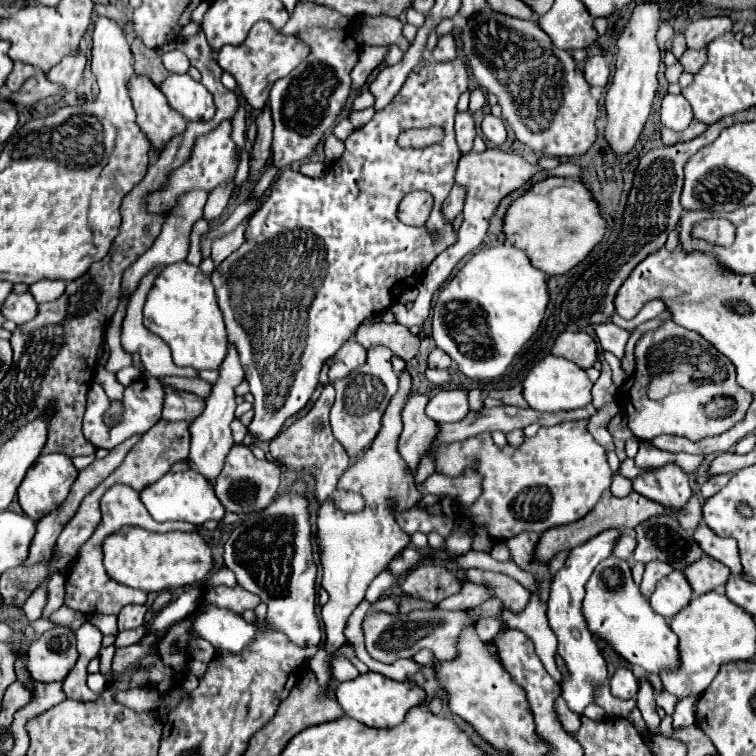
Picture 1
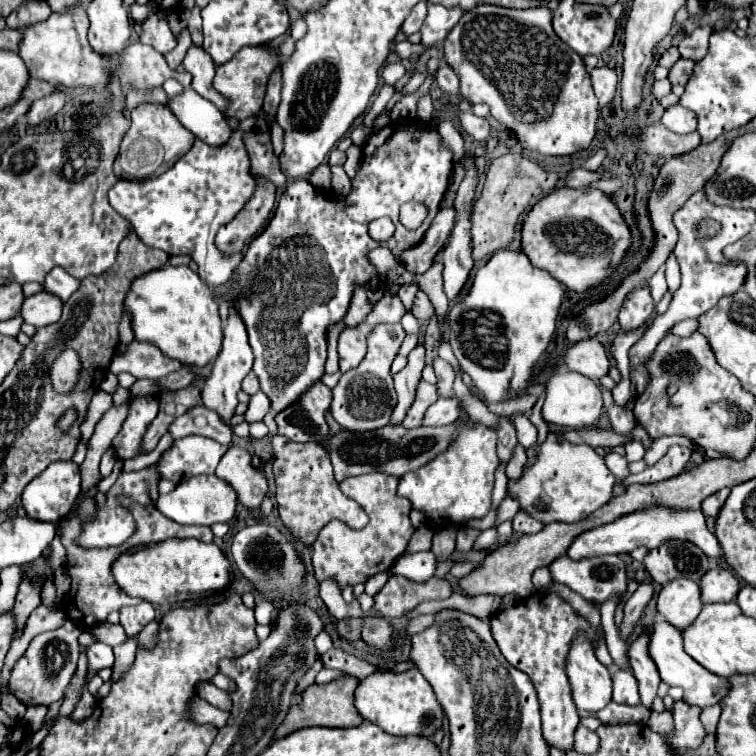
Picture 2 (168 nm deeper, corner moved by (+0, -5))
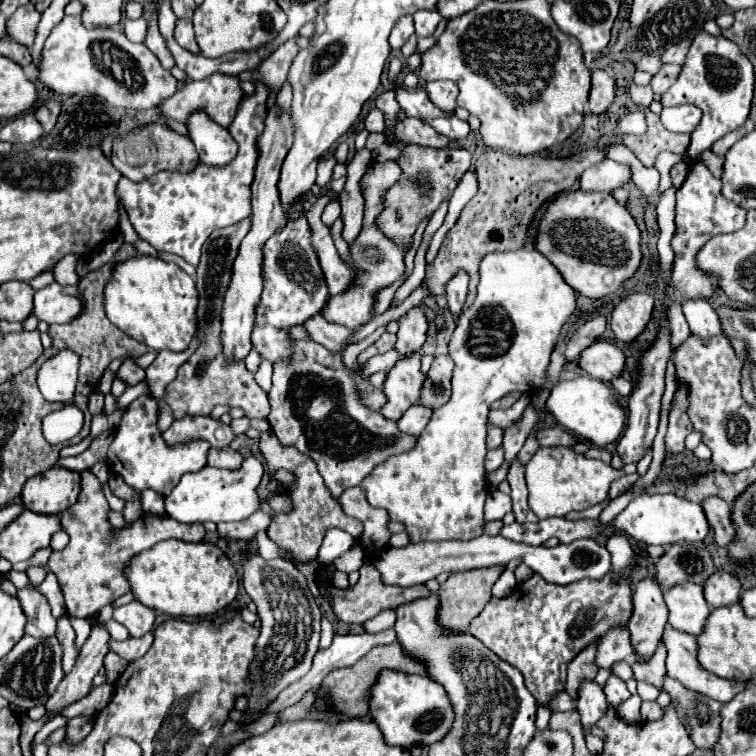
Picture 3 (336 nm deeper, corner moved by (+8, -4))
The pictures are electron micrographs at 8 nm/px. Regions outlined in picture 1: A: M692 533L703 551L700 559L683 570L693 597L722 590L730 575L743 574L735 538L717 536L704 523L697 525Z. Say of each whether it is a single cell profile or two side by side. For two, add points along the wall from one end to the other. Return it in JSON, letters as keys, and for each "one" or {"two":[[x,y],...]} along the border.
{"A":{"two":[[703,553],[719,560],[729,569],[731,574]]}}

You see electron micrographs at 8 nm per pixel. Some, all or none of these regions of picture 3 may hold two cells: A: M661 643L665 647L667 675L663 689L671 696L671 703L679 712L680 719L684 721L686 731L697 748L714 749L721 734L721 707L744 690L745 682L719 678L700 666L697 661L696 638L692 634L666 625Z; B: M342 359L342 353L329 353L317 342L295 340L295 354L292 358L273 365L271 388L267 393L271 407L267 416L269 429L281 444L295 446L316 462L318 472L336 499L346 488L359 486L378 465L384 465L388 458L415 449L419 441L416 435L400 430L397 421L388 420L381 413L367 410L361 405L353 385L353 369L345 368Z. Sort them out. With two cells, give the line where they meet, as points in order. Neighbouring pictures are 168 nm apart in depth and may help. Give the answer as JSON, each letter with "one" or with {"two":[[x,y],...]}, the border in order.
{"A":{"two":[[667,676],[676,679],[685,688],[693,692],[700,693],[722,703]]},"B":"one"}

